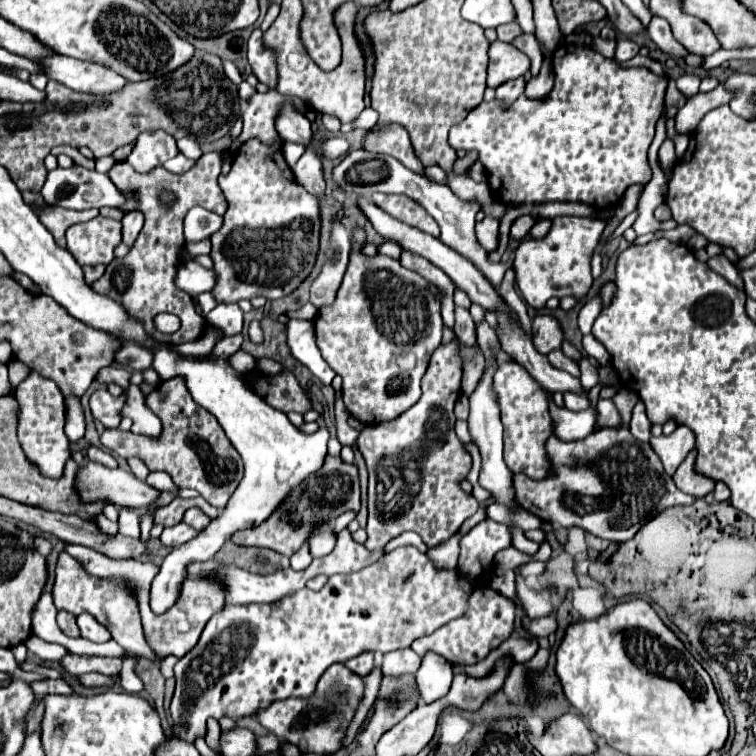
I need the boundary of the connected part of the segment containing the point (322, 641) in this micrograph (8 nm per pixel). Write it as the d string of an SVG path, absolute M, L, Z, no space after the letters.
M408 546L408 548L396 548L394 552L390 552L388 556L380 558L378 562L362 568L360 572L354 572L354 574L336 574L336 576L330 576L328 582L324 584L322 590L314 592L314 590L300 590L298 594L292 594L292 596L286 596L284 600L278 600L274 604L246 604L246 606L226 606L222 612L218 612L218 616L212 616L198 640L198 644L184 656L178 660L178 664L174 666L174 672L176 672L176 692L174 692L174 698L172 698L172 704L170 704L170 716L172 716L172 732L176 738L184 740L184 742L190 742L194 744L196 738L206 738L206 722L208 718L216 718L220 720L222 716L228 716L228 718L246 718L246 716L256 716L258 710L262 708L268 708L272 702L276 700L284 700L284 698L298 698L298 696L310 696L316 688L316 682L318 678L322 676L322 672L336 664L336 662L346 662L362 652L392 652L392 650L400 650L400 648L408 648L416 638L422 638L422 636L428 636L432 634L436 628L448 624L450 620L462 616L466 612L466 604L468 604L468 596L470 596L470 580L466 580L466 576L462 576L462 572L458 572L458 568L454 570L436 570L432 566L432 562L428 560L426 554L418 552L416 548Z

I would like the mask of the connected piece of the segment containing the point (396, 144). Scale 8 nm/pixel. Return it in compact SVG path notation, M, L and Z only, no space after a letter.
M384 128L382 132L368 132L366 134L366 142L364 148L370 152L382 152L382 154L390 154L394 158L398 158L402 164L406 164L412 170L422 172L422 164L418 164L418 160L414 160L414 152L410 148L410 138L406 136L404 128Z

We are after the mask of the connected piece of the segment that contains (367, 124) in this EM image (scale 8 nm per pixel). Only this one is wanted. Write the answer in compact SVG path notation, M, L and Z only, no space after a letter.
M366 108L356 120L354 124L344 124L342 126L342 132L348 132L348 130L354 130L354 128L364 128L364 130L370 130L378 120L378 112L374 112L372 108Z

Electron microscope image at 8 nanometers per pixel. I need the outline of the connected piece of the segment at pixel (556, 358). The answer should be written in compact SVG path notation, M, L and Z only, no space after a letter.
M554 350L554 352L550 352L546 358L550 360L550 364L552 364L554 368L566 370L566 372L570 372L572 376L580 376L580 372L578 372L578 364L574 364L562 350Z

